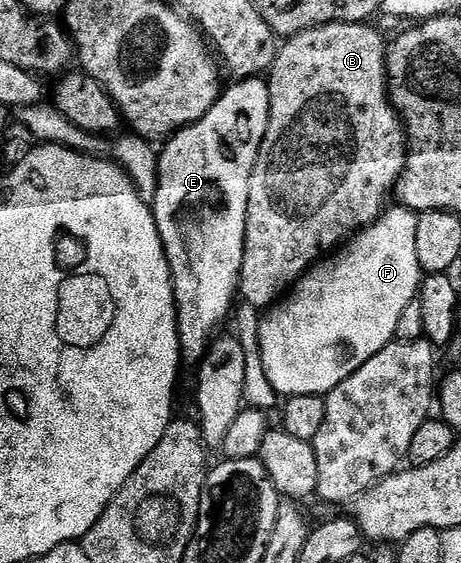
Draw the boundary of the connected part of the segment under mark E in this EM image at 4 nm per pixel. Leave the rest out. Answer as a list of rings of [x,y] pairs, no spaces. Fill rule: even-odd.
[[[265,78],[240,79],[231,84],[219,95],[216,105],[208,109],[205,117],[165,140],[163,147],[166,148],[161,148],[158,157],[158,188],[152,200],[152,210],[174,282],[182,357],[191,365],[201,363],[219,334],[218,326],[229,315],[231,318],[239,294],[238,279],[242,275],[248,217],[248,189],[270,120],[270,84]]]

